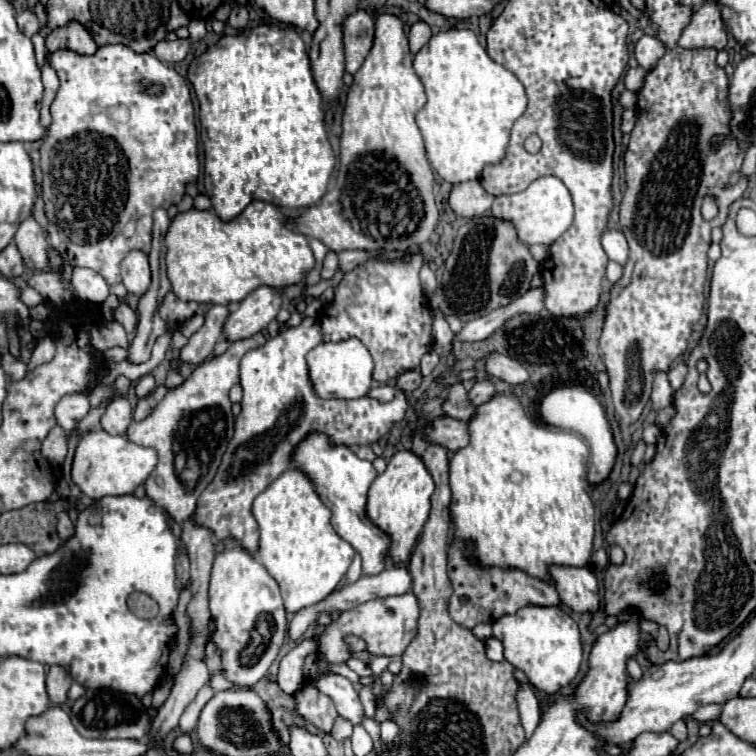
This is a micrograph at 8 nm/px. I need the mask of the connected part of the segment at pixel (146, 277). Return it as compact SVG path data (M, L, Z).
M131 251L121 263L121 277L129 293L139 297L145 295L151 283L151 269L149 269L147 255L141 251Z

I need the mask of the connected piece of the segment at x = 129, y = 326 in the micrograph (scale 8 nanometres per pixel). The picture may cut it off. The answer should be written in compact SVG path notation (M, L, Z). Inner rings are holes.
M119 303L119 307L113 309L113 319L121 323L127 333L133 333L137 329L137 313L127 303Z

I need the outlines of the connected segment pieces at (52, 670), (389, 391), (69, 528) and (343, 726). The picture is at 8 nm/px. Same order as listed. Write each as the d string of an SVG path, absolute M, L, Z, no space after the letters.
M51 665L47 673L47 693L53 703L65 703L67 701L67 691L71 687L73 679L69 671L61 665Z
M377 385L369 391L369 397L375 397L379 401L391 401L397 395L397 389L393 385Z
M59 513L57 531L59 531L59 537L61 537L63 541L69 541L69 539L75 535L75 525L71 523L71 519L69 519L67 513Z
M339 717L339 719L335 721L333 731L331 731L331 735L333 735L337 741L341 741L341 743L345 743L345 739L349 739L351 733L353 733L353 725L351 725L349 721L345 721L343 717Z

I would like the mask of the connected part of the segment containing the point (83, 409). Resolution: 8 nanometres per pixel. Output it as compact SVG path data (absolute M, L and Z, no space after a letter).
M65 395L55 407L55 419L67 433L71 433L73 427L77 427L81 419L85 419L89 409L91 405L87 395Z

